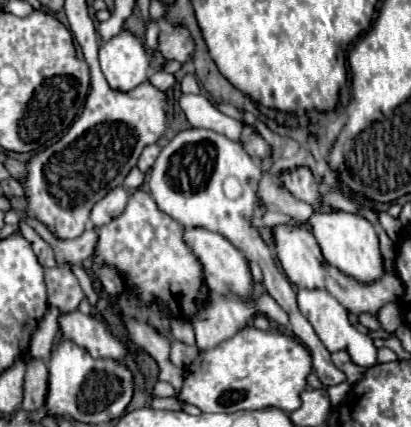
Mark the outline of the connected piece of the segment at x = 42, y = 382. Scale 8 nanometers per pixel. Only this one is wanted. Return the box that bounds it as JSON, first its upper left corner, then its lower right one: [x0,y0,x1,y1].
[22,358,48,410]

